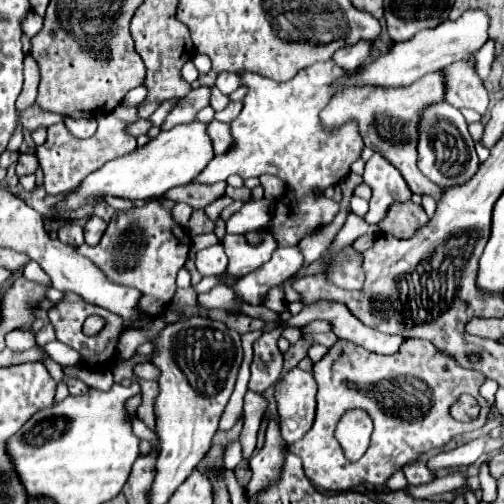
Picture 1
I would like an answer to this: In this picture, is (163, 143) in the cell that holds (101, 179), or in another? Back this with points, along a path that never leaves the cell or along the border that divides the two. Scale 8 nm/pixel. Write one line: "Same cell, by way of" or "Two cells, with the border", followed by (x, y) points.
Same cell, by way of (137, 175)

